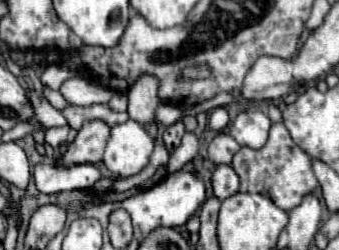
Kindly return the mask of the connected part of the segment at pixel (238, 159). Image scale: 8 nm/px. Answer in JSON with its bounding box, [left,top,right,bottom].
[233,123,317,211]

